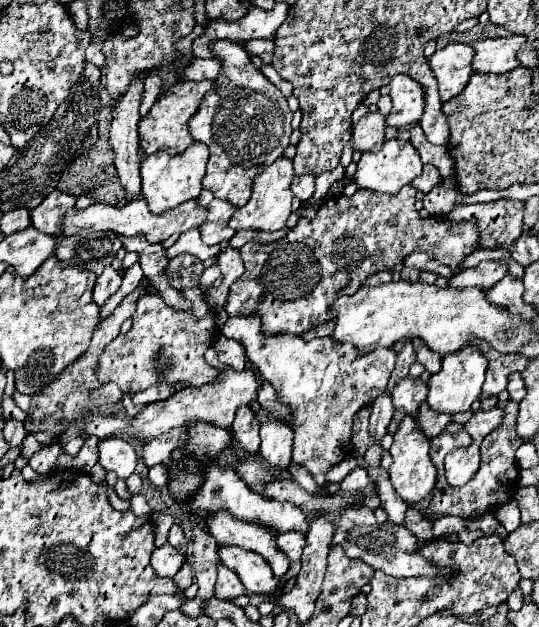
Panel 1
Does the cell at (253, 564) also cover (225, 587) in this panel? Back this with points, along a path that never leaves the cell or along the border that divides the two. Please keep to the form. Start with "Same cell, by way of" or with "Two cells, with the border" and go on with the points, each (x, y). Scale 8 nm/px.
Two cells, with the border (219, 562), (222, 562), (238, 575), (242, 585), (246, 588), (247, 594)

